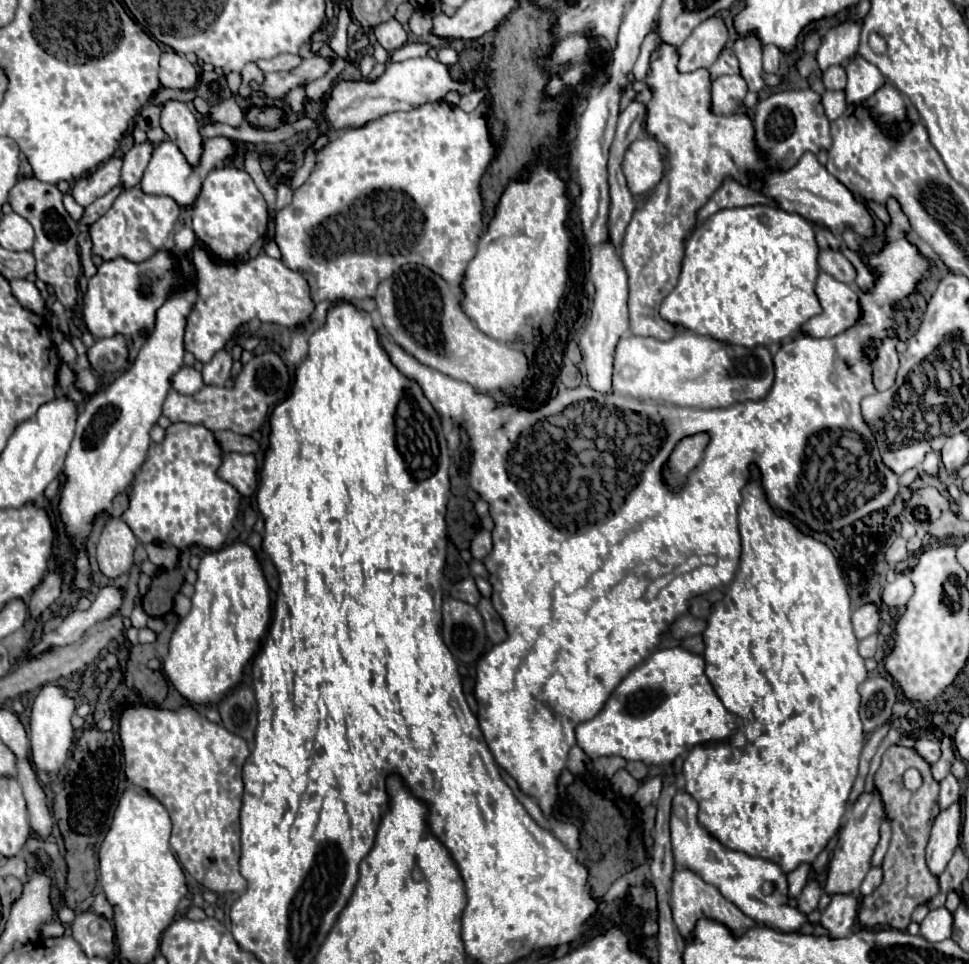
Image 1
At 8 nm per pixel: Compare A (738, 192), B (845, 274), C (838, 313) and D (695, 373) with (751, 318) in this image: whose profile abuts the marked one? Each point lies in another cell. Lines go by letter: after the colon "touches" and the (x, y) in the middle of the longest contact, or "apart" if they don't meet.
A: touches (738, 206)
B: touches (818, 262)
C: touches (819, 303)
D: touches (729, 342)

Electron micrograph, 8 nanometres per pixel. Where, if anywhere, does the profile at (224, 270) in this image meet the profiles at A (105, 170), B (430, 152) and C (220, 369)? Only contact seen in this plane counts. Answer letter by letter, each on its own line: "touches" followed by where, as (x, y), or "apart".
A: apart
B: touches (302, 275)
C: touches (214, 354)

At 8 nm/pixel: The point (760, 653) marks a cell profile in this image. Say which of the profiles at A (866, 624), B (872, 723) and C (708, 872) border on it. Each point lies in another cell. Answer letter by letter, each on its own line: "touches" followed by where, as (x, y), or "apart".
A: touches (852, 627)
B: touches (858, 709)
C: touches (721, 842)

